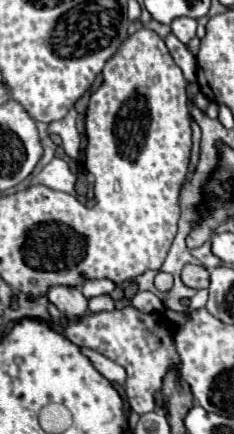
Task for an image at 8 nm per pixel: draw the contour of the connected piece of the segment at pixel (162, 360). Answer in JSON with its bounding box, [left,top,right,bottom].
[64,307,180,415]

